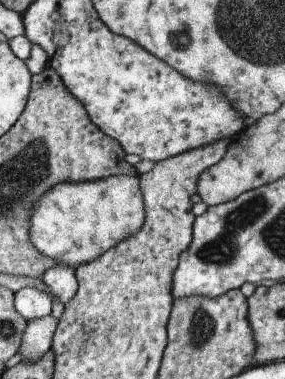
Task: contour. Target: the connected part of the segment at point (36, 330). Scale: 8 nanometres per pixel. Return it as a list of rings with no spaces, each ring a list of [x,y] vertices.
[[[51,314],[27,321],[19,346],[22,361],[32,363],[40,360],[51,349],[57,324],[58,321]]]

